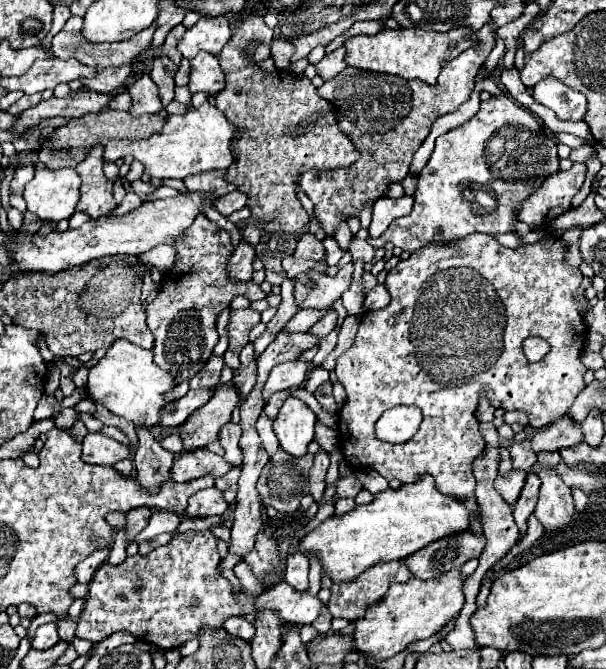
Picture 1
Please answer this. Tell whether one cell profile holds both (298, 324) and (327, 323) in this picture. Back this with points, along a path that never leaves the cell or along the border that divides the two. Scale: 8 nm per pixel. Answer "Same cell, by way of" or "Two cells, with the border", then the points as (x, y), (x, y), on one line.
Two cells, with the border (309, 332), (309, 330), (317, 323), (317, 320), (321, 319), (321, 316), (325, 315), (326, 311)

